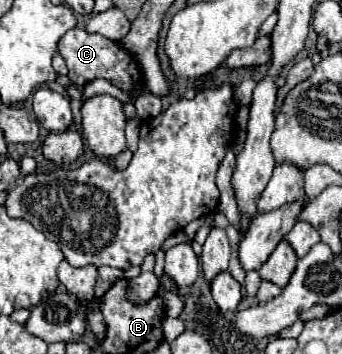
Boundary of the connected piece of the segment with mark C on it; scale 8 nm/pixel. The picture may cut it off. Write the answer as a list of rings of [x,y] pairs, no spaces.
[[[72,28],[70,32],[66,32],[66,36],[62,36],[58,48],[70,70],[68,78],[74,84],[84,86],[96,78],[104,78],[122,90],[132,90],[136,84],[142,82],[142,74],[136,60],[118,42],[106,40],[100,34],[88,34],[84,28]]]

